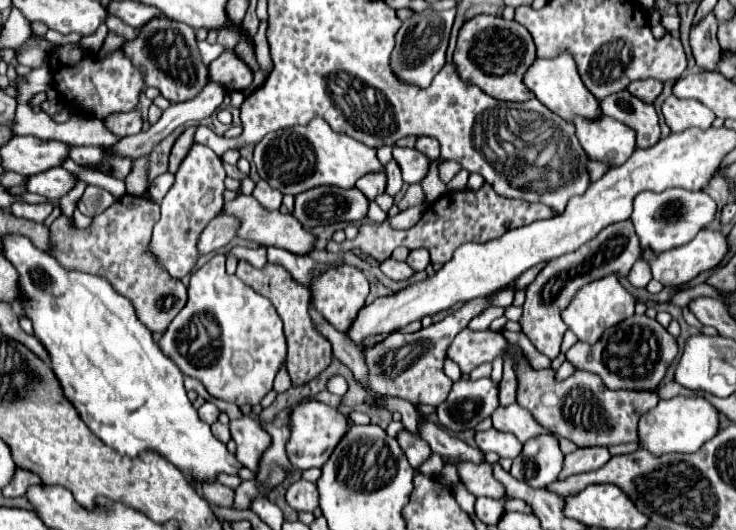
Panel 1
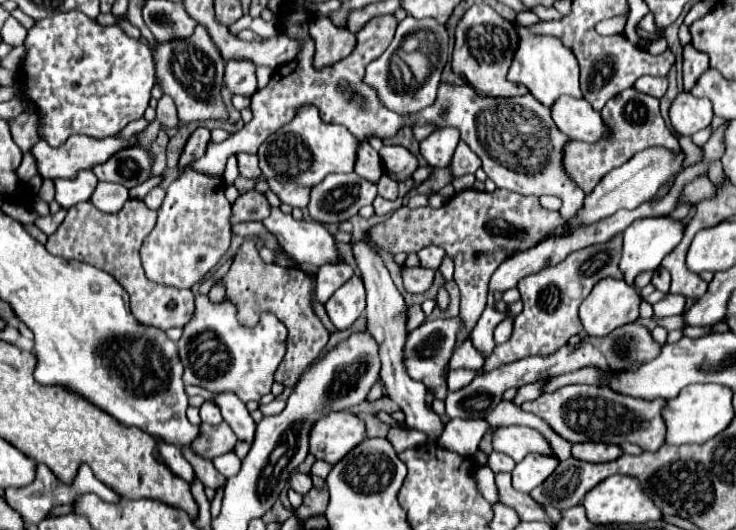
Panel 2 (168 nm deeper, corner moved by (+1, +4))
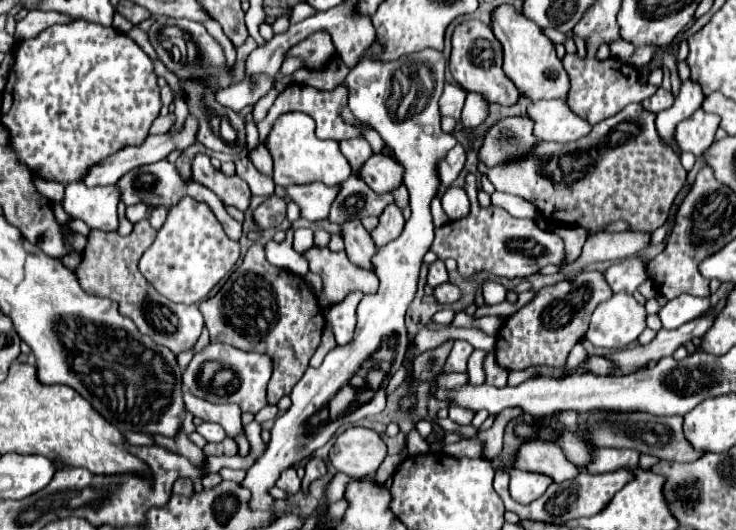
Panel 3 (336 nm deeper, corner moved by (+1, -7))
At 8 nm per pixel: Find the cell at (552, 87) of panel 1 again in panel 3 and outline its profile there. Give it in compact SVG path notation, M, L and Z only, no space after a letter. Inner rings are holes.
M501 5L493 13L491 29L503 45L503 53L505 53L503 71L519 89L521 97L529 99L531 103L541 99L565 99L571 87L567 71L563 69L553 43L541 33L541 29L533 21L525 19L525 15L517 13L511 5Z

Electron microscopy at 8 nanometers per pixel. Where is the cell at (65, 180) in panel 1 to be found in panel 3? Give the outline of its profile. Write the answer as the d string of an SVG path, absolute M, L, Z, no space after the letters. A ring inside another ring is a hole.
M69 183L69 187L65 187L63 209L69 217L77 217L89 227L101 231L115 231L119 225L117 205L119 189L115 185L89 189L83 183Z

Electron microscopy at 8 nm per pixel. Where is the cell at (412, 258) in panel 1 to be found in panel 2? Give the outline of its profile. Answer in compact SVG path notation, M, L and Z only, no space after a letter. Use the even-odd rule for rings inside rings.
M427 246L419 252L419 260L421 260L421 266L425 268L431 268L431 270L437 270L441 266L441 260L445 256L445 250L443 248L437 248L437 246Z

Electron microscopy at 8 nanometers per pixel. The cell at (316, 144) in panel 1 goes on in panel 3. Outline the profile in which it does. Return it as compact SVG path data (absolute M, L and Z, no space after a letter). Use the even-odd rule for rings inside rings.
M285 113L279 115L269 137L267 147L273 157L273 183L287 185L307 185L307 183L325 183L341 185L351 177L351 165L341 155L337 141L321 141L315 137L315 119L305 113Z

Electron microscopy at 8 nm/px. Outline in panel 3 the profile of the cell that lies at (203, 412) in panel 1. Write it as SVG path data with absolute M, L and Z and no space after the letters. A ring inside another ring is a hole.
M203 421L203 423L197 427L197 433L201 433L207 441L215 441L215 443L219 443L219 441L225 439L225 431L223 431L217 423L207 423L207 421Z

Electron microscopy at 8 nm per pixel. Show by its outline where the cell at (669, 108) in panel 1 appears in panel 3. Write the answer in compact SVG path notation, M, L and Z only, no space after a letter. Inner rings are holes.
M699 109L689 119L677 125L675 139L681 151L691 151L695 155L701 155L713 143L717 127L719 127L719 117Z

